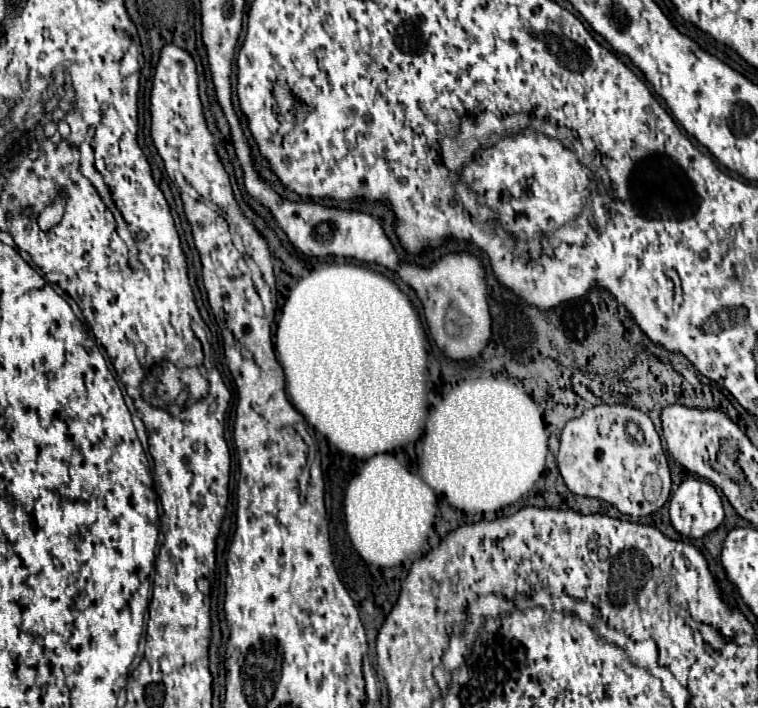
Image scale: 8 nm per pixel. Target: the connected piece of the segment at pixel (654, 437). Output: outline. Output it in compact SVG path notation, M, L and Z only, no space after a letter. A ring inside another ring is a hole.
M598 404L588 410L584 410L582 416L572 418L566 422L562 436L560 436L560 452L556 456L560 474L568 486L570 492L590 498L602 498L616 506L622 514L628 514L632 518L642 518L658 508L664 506L664 502L670 496L670 470L668 462L662 450L660 436L642 410L626 404Z

